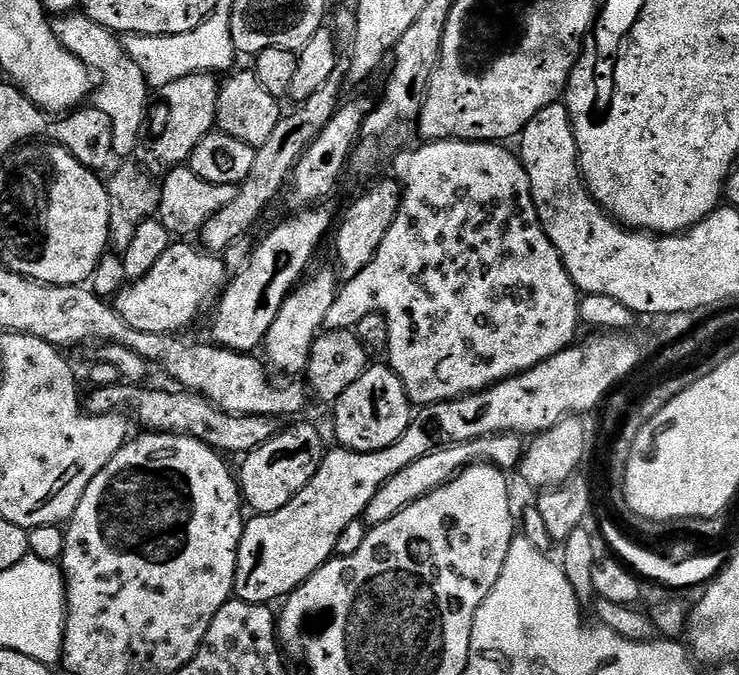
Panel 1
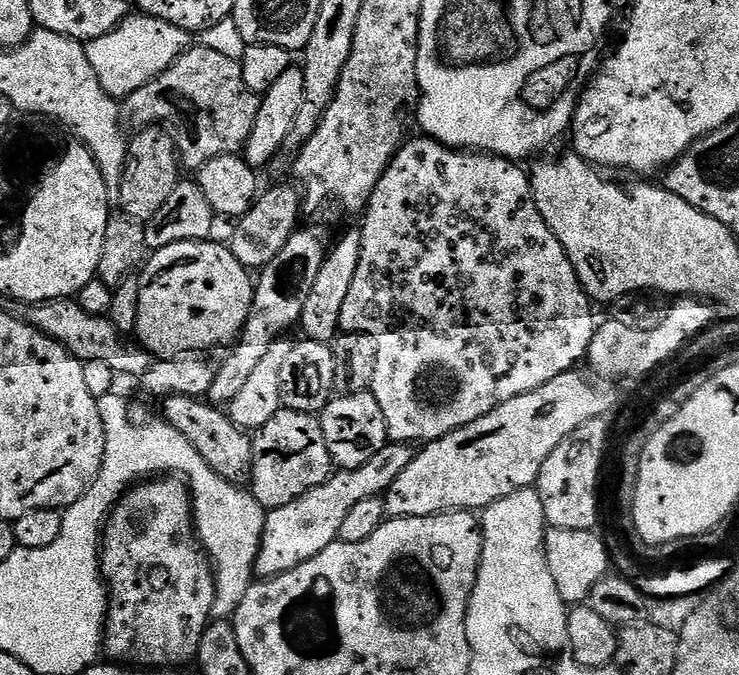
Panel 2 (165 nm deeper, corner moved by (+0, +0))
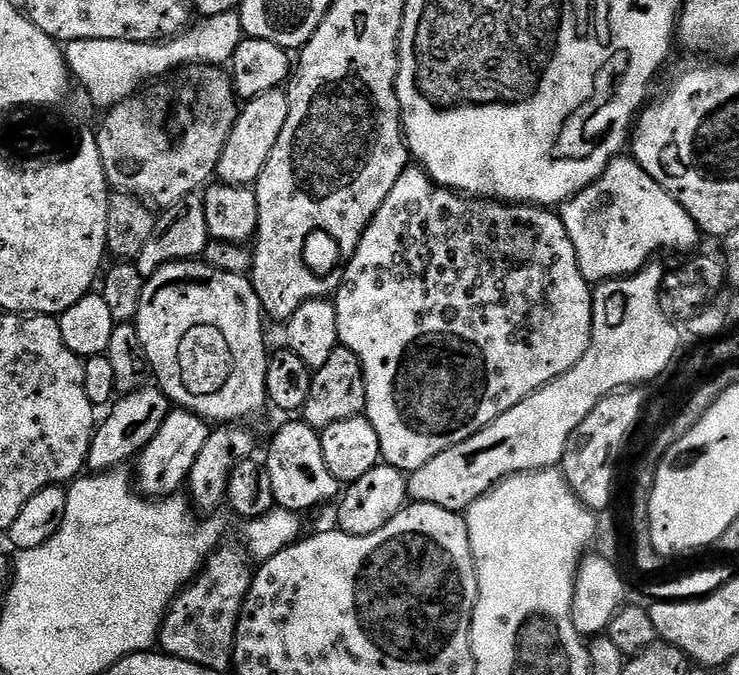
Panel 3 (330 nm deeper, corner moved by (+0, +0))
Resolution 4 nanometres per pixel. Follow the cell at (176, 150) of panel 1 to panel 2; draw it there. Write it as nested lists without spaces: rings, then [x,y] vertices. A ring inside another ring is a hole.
[[[148,126],[140,130],[135,137],[132,136],[128,145],[128,160],[123,172],[121,182],[121,200],[119,211],[123,215],[128,216],[132,220],[147,222],[154,218],[154,214],[158,214],[158,210],[162,210],[162,205],[170,198],[170,194],[174,193],[177,184],[182,180],[182,165],[178,155],[178,144],[175,139],[171,140],[166,133],[163,132],[163,127]]]

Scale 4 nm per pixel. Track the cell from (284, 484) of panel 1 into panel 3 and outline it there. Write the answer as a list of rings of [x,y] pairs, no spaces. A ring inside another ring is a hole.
[[[296,418],[293,424],[284,424],[272,436],[268,444],[268,464],[266,460],[266,474],[270,478],[270,490],[274,494],[276,504],[281,508],[297,514],[305,514],[311,508],[324,504],[327,500],[335,501],[341,495],[342,485],[326,470],[326,458],[322,458],[322,442],[320,432],[305,424],[303,419]]]

